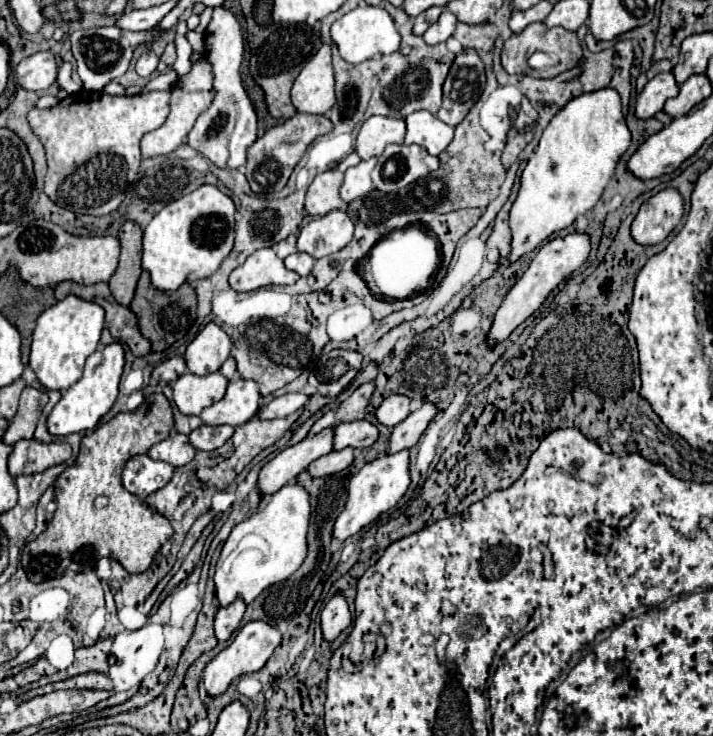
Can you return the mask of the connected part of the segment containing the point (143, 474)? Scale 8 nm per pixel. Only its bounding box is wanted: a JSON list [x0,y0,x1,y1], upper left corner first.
[123,455,171,501]

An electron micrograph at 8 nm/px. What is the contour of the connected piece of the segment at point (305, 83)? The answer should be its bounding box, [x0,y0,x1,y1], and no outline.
[291,45,335,115]

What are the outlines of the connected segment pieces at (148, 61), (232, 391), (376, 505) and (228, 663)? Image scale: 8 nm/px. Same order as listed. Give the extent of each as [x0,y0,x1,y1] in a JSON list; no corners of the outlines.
[[135,51,159,77],[201,381,259,427],[333,449,411,541],[203,621,281,697]]

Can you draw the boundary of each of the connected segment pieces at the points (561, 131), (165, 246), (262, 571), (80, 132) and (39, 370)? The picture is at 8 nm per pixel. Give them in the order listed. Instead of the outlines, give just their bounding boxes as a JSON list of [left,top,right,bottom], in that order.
[[511,87,631,261],[143,185,235,291],[215,481,309,605],[27,91,169,215],[29,295,105,391]]

